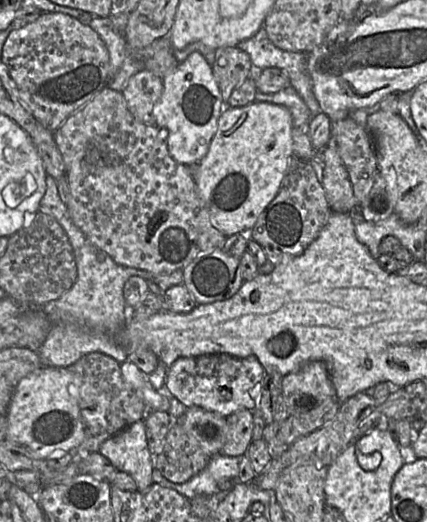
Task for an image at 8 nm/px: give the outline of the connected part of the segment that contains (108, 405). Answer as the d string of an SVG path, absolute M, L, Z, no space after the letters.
M95 352L83 356L72 366L65 367L70 368L79 379L79 408L85 424L85 437L79 448L75 451L77 454L98 452L105 440L136 421L145 420L148 408L144 403L143 395L141 391L135 390L123 379L120 366L121 364L114 358Z

